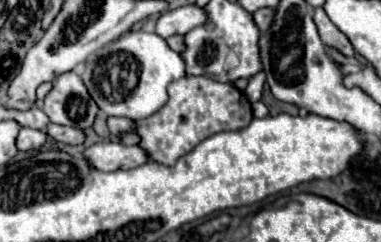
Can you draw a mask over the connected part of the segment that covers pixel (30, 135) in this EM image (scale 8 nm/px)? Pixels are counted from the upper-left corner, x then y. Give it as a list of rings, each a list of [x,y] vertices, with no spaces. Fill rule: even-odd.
[[[22,128],[16,140],[18,150],[28,152],[28,150],[40,150],[42,144],[46,142],[46,134],[40,130],[30,130],[30,128]]]

